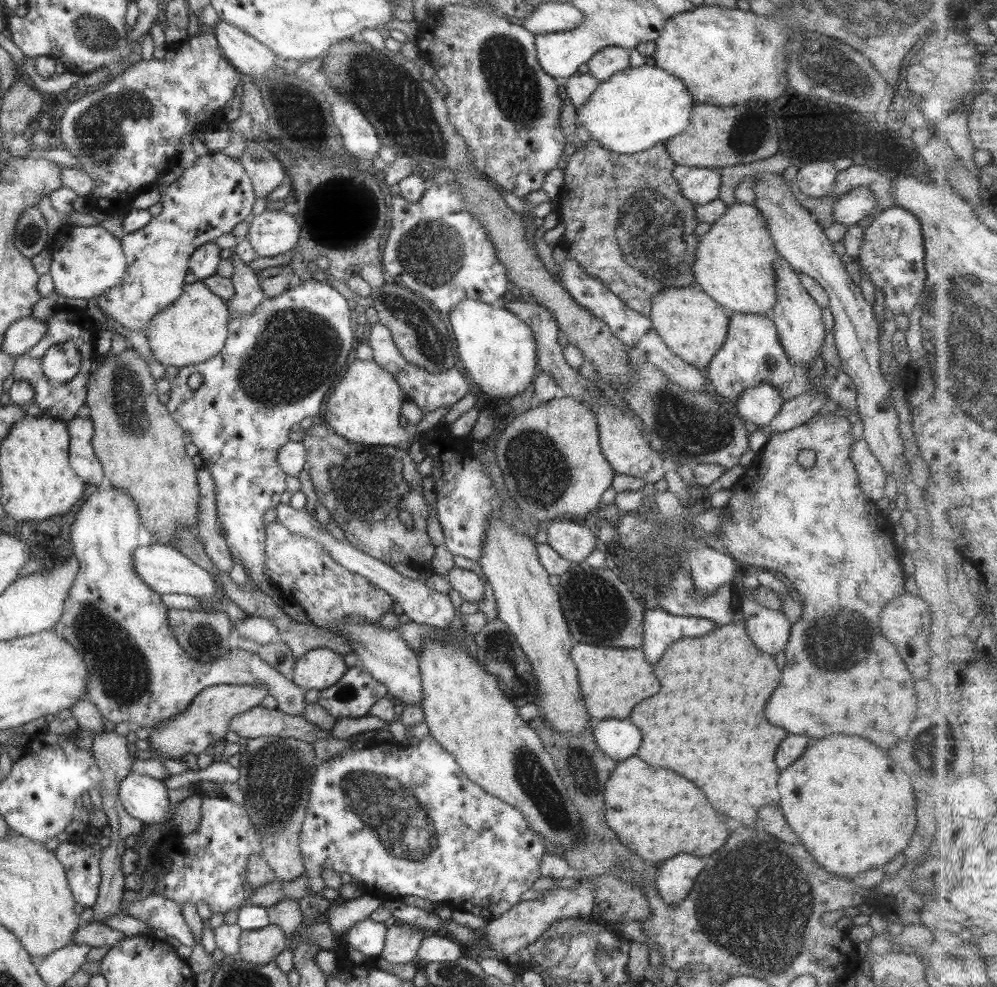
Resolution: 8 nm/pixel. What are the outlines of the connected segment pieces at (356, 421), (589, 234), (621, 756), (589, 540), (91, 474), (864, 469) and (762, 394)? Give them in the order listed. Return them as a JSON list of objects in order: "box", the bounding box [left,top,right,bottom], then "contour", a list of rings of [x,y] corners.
[{"box":[325,359,414,450],"contour":[[[355,359],[348,365],[346,372],[328,398],[325,420],[334,432],[350,443],[396,446],[402,450],[410,450],[414,443],[414,432],[404,428],[405,422],[400,412],[407,396],[392,374],[377,362],[360,359]]]},{"box":[555,138,699,318],"contour":[[[590,138],[582,150],[569,156],[563,187],[557,196],[560,210],[555,212],[566,230],[561,247],[589,276],[604,284],[631,310],[648,318],[656,294],[668,288],[696,286],[693,272],[699,248],[694,230],[698,226],[696,205],[682,195],[678,181],[672,176],[675,165],[665,142],[647,151],[627,155],[604,149]]]},{"box":[592,720,642,762],"contour":[[[630,720],[599,721],[592,734],[600,751],[616,762],[635,756],[642,744],[642,734]]]},{"box":[547,519,596,563],"contour":[[[554,519],[548,522],[547,543],[572,563],[583,563],[596,549],[596,538],[587,526],[573,521]]]},{"box":[67,417,104,485],"contour":[[[74,417],[67,423],[70,434],[69,464],[72,470],[87,484],[99,485],[104,477],[103,464],[92,446],[94,425],[89,417]]]},{"box":[850,439,888,502],"contour":[[[862,439],[852,444],[850,459],[852,459],[856,473],[858,473],[862,492],[871,501],[875,502],[884,497],[884,486],[886,486],[888,474],[884,470],[884,466],[872,454],[872,450],[870,450],[866,440]]]},{"box":[736,383,784,428],"contour":[[[763,383],[742,393],[736,407],[738,416],[754,422],[761,428],[772,422],[772,418],[782,410],[784,402],[782,395],[774,386]]]}]

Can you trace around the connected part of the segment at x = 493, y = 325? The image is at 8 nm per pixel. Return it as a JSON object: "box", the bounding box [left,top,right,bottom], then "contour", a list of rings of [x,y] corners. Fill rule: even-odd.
{"box":[449,300,538,398],"contour":[[[464,300],[449,314],[460,360],[482,392],[492,398],[513,397],[522,394],[533,383],[538,355],[530,325],[504,306],[490,306],[480,300]]]}

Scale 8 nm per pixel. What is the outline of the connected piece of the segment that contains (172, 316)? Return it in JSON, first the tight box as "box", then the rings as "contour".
{"box":[144,281,231,367],"contour":[[[202,281],[185,284],[182,295],[169,308],[154,316],[144,331],[151,353],[166,366],[185,367],[207,361],[222,350],[229,337],[228,326],[231,319],[229,313],[228,302],[216,296],[216,293],[210,291]]]}

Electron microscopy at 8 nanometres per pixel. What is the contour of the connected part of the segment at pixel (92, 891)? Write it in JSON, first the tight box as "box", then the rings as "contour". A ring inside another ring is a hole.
{"box":[54,834,101,910],"contour":[[[79,834],[59,843],[54,852],[67,876],[76,905],[80,910],[91,909],[97,901],[101,882],[101,846],[88,845]]]}

